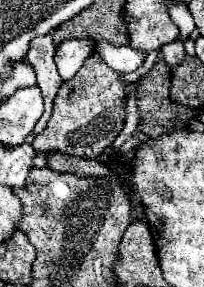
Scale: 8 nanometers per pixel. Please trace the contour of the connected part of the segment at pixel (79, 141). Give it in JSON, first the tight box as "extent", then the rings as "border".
{"extent":[32,54,126,160],"border":[[[92,54],[84,62],[80,72],[76,72],[76,76],[72,80],[68,80],[60,86],[60,90],[54,98],[52,116],[50,116],[46,128],[38,136],[34,136],[32,148],[44,156],[50,152],[60,152],[60,154],[80,156],[80,158],[88,158],[88,160],[98,158],[102,152],[106,152],[106,148],[120,134],[120,130],[124,126],[124,118],[126,118],[126,84],[122,82],[122,74],[108,68],[98,54]]]}

